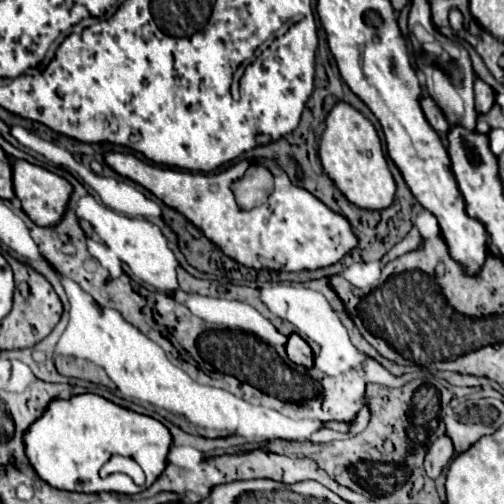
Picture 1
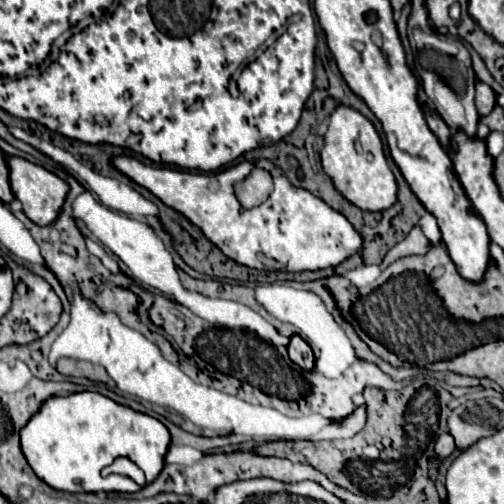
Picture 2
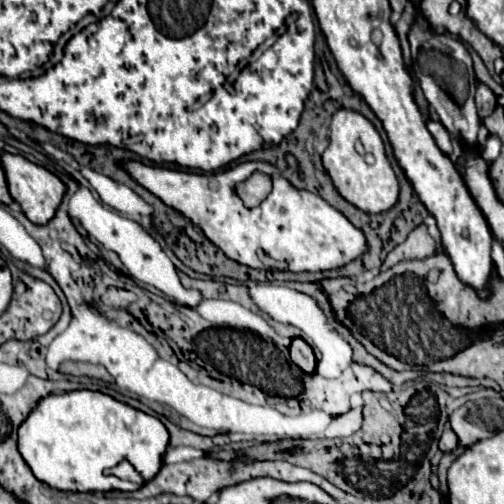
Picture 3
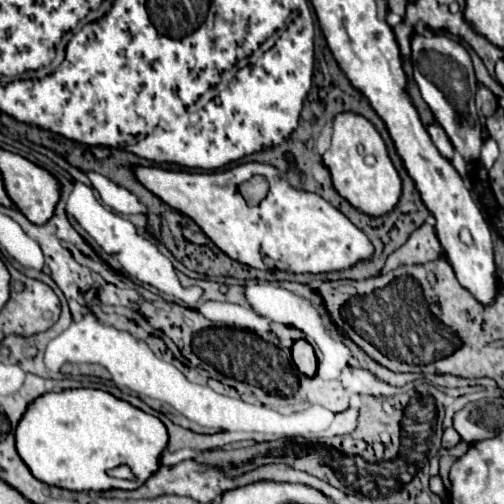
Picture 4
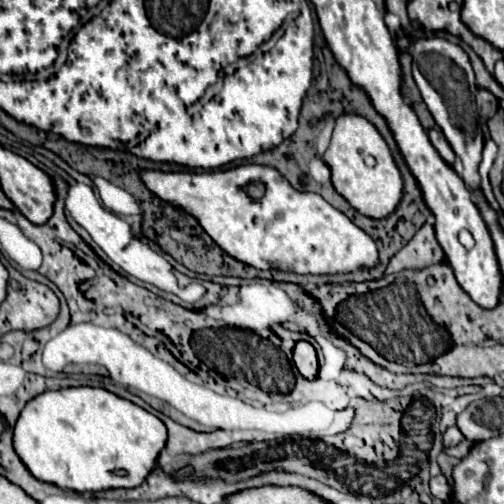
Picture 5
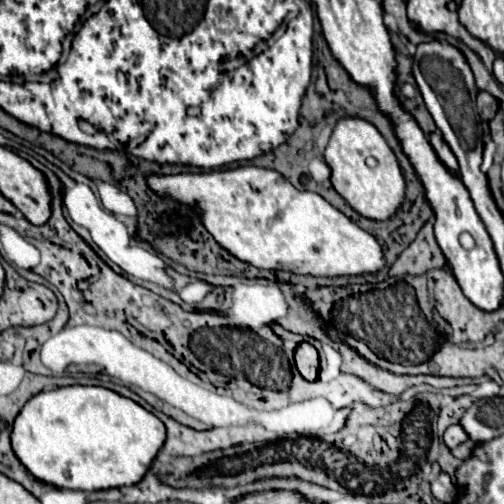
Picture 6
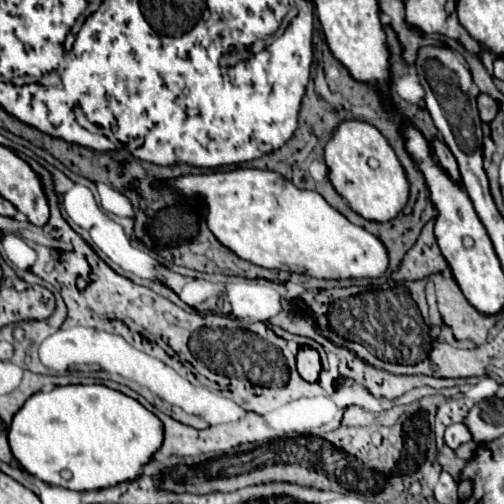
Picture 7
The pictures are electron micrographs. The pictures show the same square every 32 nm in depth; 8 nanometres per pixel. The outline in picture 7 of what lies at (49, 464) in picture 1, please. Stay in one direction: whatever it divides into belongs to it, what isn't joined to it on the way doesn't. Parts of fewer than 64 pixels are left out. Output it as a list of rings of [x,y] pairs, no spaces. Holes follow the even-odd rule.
[[[68,384],[56,386],[50,392],[36,392],[14,414],[8,430],[10,450],[28,474],[46,484],[76,492],[108,488],[138,478],[142,474],[142,466],[160,448],[162,438],[162,424],[150,410],[146,410],[138,400],[102,384]]]

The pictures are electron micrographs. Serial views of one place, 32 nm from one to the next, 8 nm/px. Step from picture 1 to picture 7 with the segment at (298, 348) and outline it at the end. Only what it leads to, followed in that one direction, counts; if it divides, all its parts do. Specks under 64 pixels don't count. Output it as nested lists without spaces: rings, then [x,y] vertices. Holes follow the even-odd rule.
[[[304,346],[304,348],[300,348],[296,360],[298,360],[298,374],[308,382],[316,382],[318,376],[320,376],[320,370],[322,370],[318,352]]]

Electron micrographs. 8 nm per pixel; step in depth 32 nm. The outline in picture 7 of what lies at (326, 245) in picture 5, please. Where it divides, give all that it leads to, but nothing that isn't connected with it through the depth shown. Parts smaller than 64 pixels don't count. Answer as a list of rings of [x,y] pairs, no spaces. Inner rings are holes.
[[[238,168],[230,172],[214,172],[200,176],[186,176],[170,184],[172,188],[180,188],[180,192],[188,192],[188,196],[202,196],[206,200],[206,224],[214,232],[214,236],[230,248],[240,258],[262,266],[288,270],[296,274],[308,274],[324,280],[350,280],[350,278],[380,278],[388,268],[388,250],[386,246],[364,228],[348,222],[340,212],[336,212],[318,192],[300,190],[290,184],[278,172],[268,170],[250,170]]]

